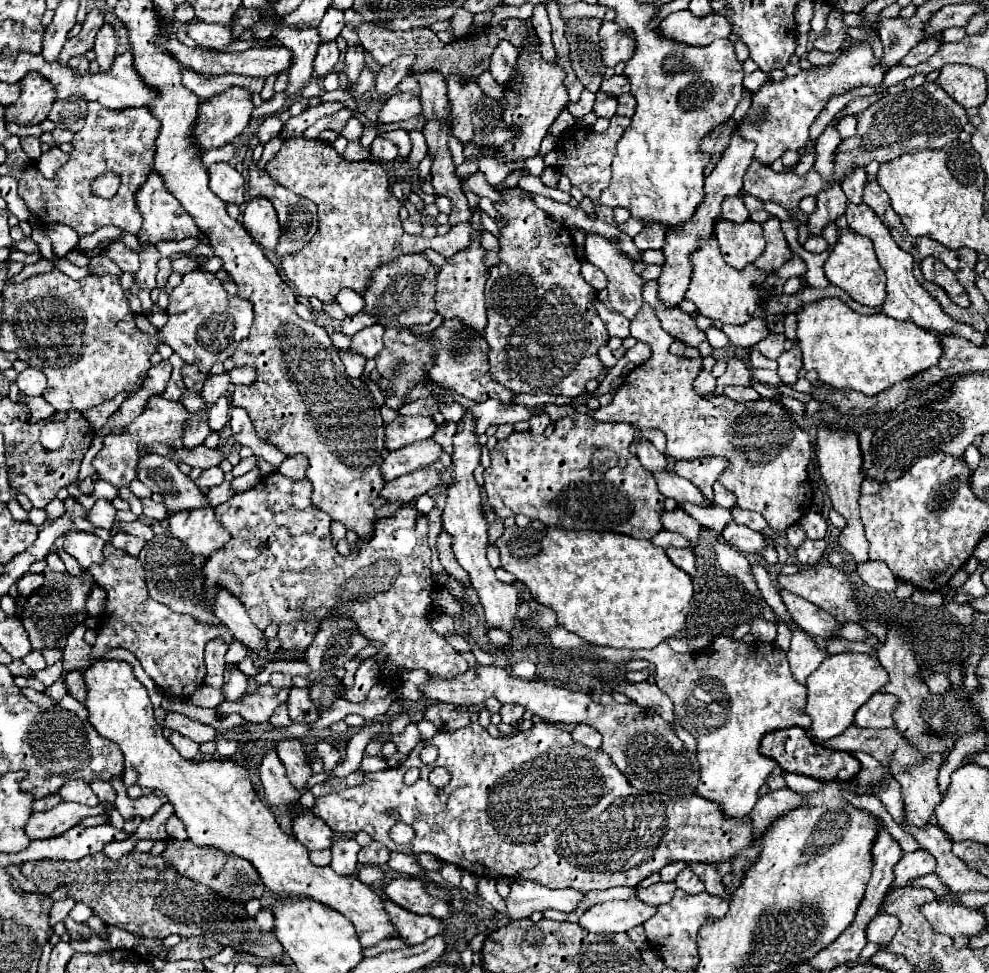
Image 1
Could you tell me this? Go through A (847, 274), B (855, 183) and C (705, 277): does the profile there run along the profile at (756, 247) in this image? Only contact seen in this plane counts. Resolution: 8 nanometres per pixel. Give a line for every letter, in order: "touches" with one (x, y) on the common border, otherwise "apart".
A: apart
B: apart
C: touches (723, 255)

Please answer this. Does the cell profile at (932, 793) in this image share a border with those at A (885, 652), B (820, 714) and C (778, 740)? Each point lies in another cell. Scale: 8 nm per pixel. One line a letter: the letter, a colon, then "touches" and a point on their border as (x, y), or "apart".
A: touches (916, 746)
B: touches (837, 735)
C: touches (834, 748)

